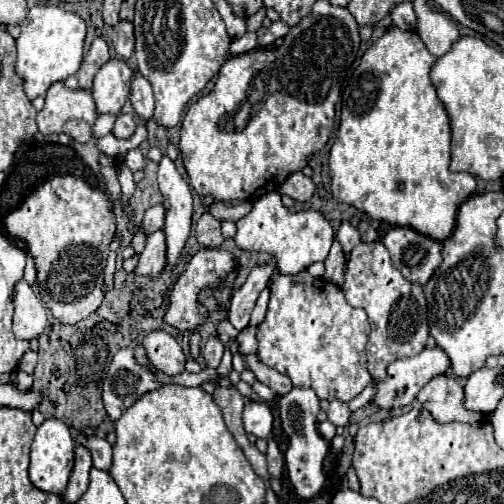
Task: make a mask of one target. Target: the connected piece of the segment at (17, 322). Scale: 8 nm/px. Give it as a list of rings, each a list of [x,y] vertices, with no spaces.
[[[19,280],[15,284],[13,306],[13,334],[17,338],[31,340],[47,328],[47,308],[41,304],[41,300],[25,280]]]

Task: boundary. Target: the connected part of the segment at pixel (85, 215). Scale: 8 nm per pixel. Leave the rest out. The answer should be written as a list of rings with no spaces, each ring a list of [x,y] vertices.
[[[51,176],[47,182],[23,202],[21,208],[13,210],[5,218],[5,228],[11,236],[17,236],[27,242],[27,250],[35,258],[39,294],[53,316],[63,324],[75,324],[91,316],[103,302],[103,284],[105,284],[105,266],[109,256],[109,244],[116,232],[116,219],[111,212],[115,196],[107,196],[101,188],[91,188],[85,180],[73,176]]]

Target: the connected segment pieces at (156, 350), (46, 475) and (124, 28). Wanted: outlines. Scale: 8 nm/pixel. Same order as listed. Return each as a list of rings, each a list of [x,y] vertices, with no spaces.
[[[153,330],[145,336],[143,348],[147,352],[149,362],[163,374],[177,376],[185,372],[185,354],[171,334],[163,330]]]
[[[49,418],[37,428],[35,440],[31,444],[31,462],[29,462],[29,478],[35,488],[43,492],[55,492],[63,494],[67,488],[71,470],[73,470],[73,456],[75,456],[75,440],[71,436],[69,426],[65,426],[57,418]]]
[[[119,22],[117,26],[113,26],[113,34],[111,34],[111,40],[113,40],[113,46],[115,46],[115,52],[129,60],[133,56],[133,44],[135,44],[135,38],[133,38],[133,24],[131,22]]]

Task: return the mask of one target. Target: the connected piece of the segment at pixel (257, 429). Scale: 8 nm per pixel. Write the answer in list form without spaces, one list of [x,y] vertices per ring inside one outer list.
[[[263,402],[245,404],[243,424],[245,424],[245,432],[249,432],[257,438],[267,438],[271,434],[271,424],[273,424],[273,416],[271,416],[269,406]]]

